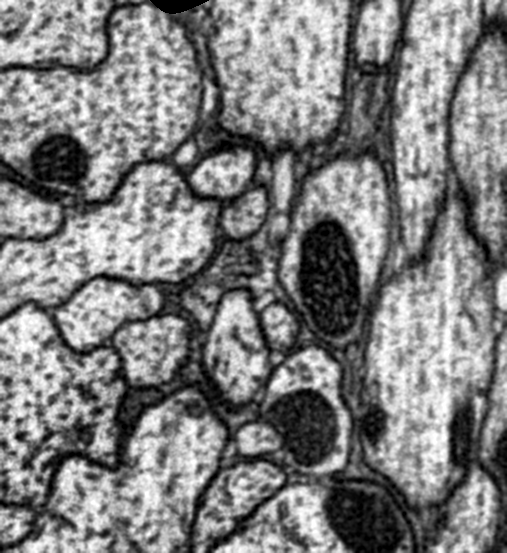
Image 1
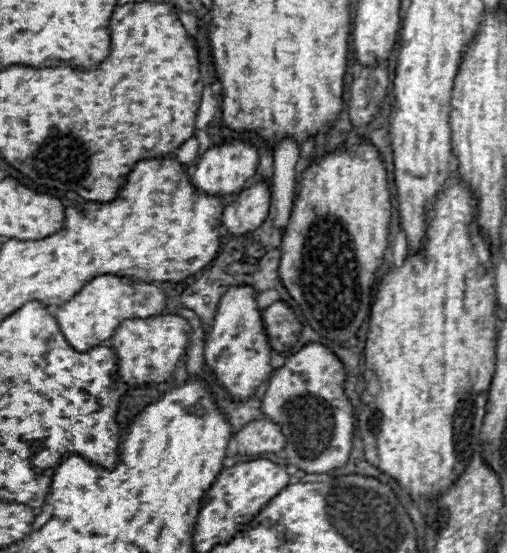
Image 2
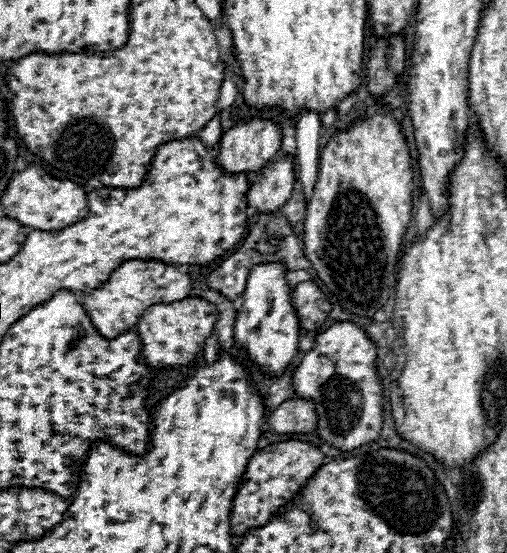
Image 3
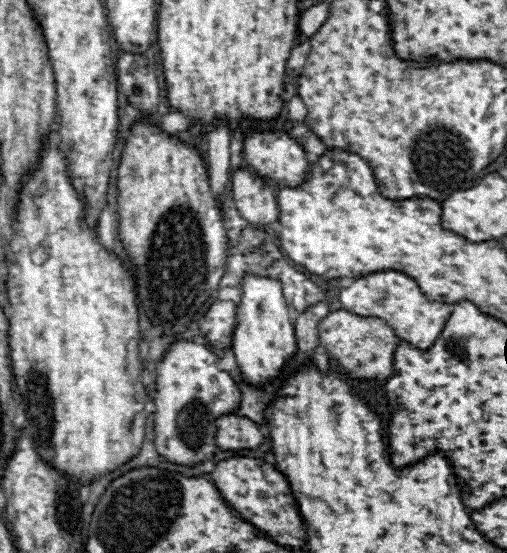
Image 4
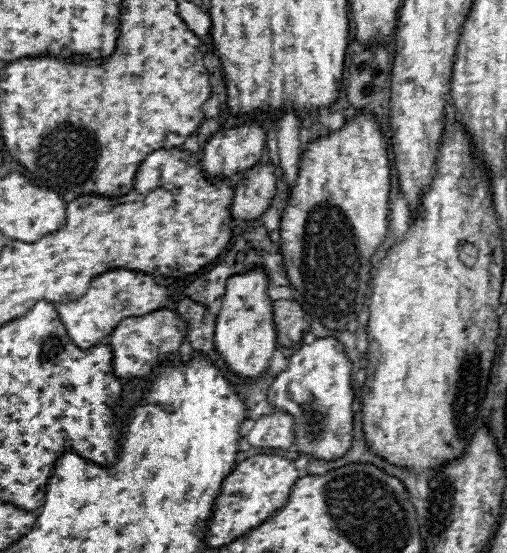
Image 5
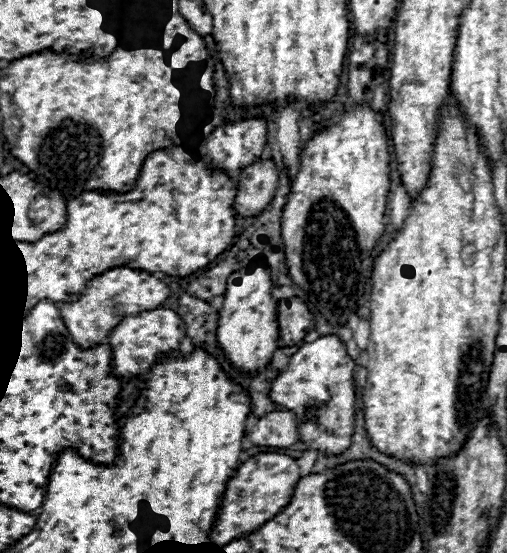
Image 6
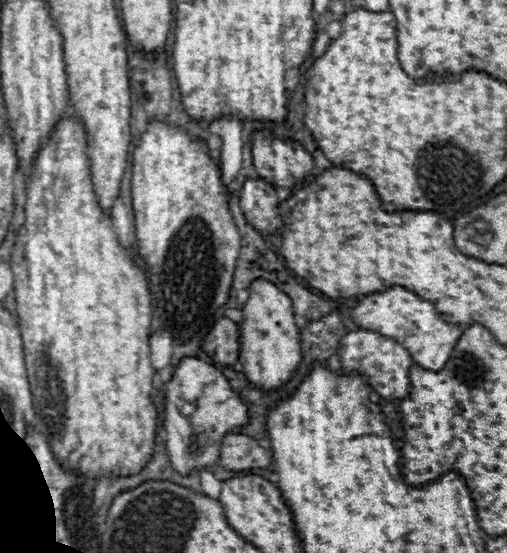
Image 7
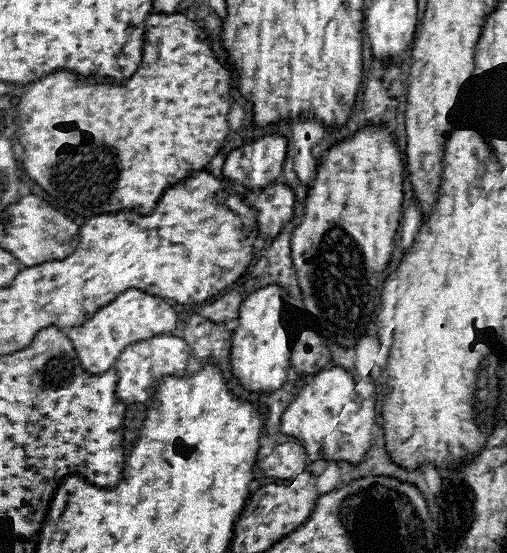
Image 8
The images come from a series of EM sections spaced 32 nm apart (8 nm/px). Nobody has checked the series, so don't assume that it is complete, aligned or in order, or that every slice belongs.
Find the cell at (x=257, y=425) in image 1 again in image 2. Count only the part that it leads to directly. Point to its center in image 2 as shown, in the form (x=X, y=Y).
(x=258, y=437)

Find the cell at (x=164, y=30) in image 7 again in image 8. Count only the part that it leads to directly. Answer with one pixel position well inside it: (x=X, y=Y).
(x=390, y=22)

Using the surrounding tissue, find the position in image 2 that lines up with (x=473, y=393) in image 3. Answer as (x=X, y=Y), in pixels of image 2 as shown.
(x=444, y=418)

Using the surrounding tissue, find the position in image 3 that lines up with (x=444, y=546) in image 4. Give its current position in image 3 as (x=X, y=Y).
(x=96, y=534)

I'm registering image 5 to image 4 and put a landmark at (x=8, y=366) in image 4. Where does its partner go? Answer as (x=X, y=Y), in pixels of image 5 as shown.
(x=498, y=366)

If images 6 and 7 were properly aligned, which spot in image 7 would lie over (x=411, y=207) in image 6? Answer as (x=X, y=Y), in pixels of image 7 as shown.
(x=109, y=231)

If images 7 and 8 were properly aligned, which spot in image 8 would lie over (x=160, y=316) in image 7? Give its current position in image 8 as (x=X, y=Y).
(x=368, y=329)

